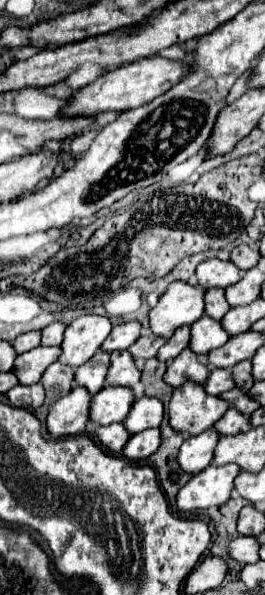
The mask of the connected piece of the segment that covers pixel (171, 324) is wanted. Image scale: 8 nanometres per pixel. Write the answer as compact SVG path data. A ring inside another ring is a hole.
M170 283L158 305L150 309L150 331L158 337L170 339L170 335L182 327L198 321L202 311L202 287L190 283Z

